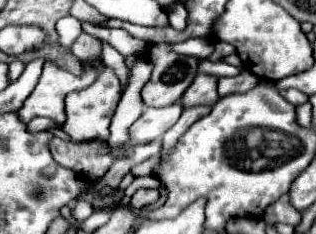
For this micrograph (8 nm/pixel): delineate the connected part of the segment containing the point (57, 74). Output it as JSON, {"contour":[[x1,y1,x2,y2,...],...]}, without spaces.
{"contour":[[89,59,89,61,83,61,83,75,71,75,65,69,57,67,53,61,47,61,45,67,43,67,43,75,41,75,41,79,37,83,37,89,27,97,18,111,19,119,28,124,35,117,47,117,53,119,61,127,66,121,64,104,66,95,72,91,85,89,91,83,95,83,101,69,103,69,101,59]]}

